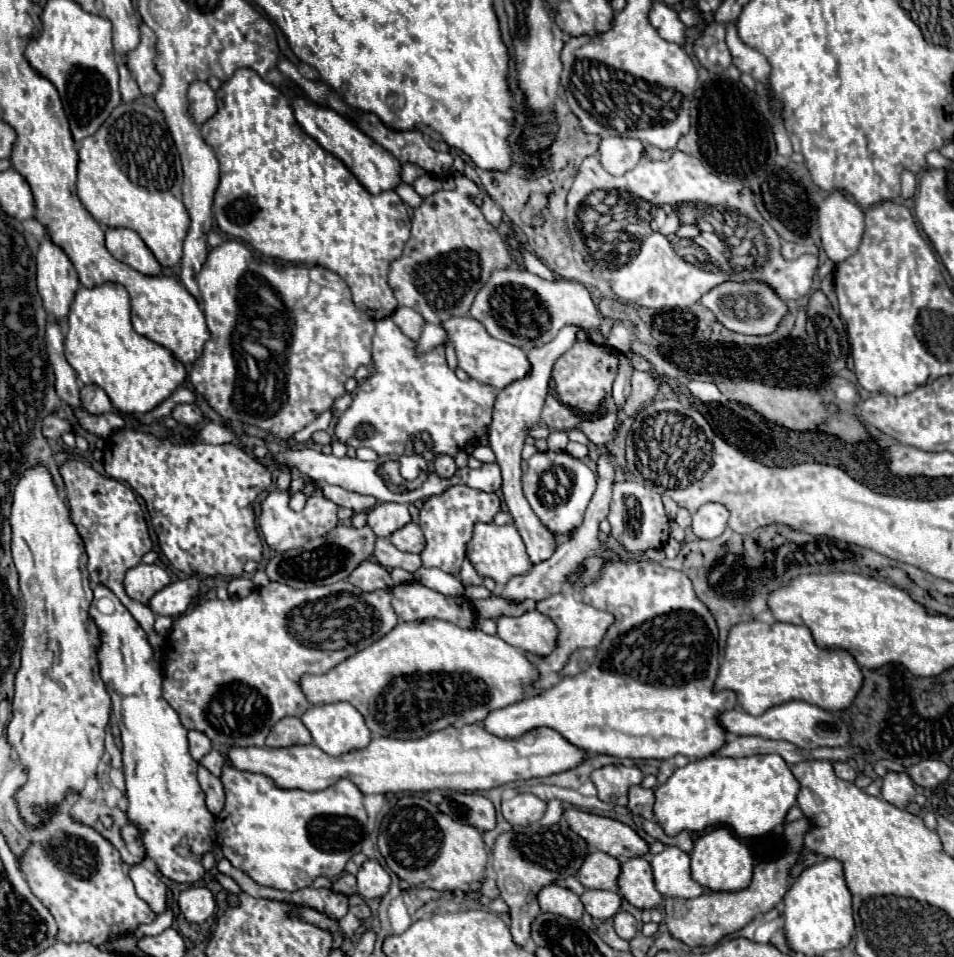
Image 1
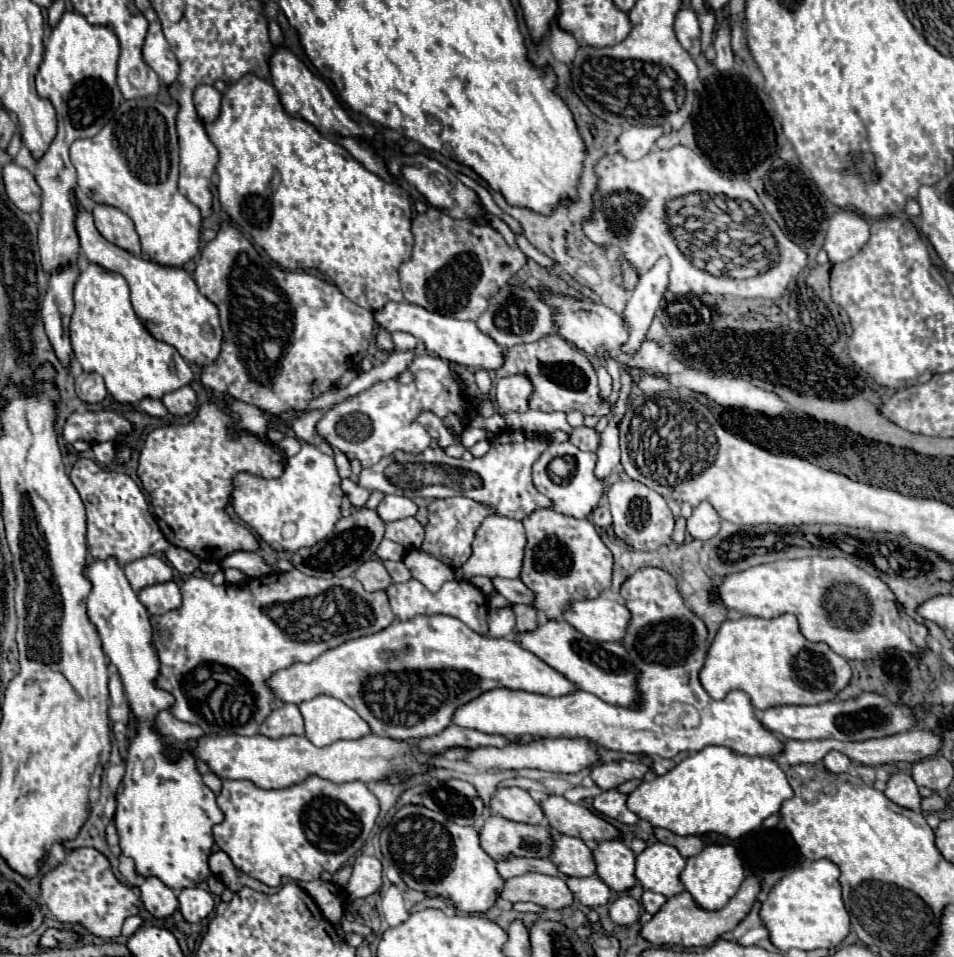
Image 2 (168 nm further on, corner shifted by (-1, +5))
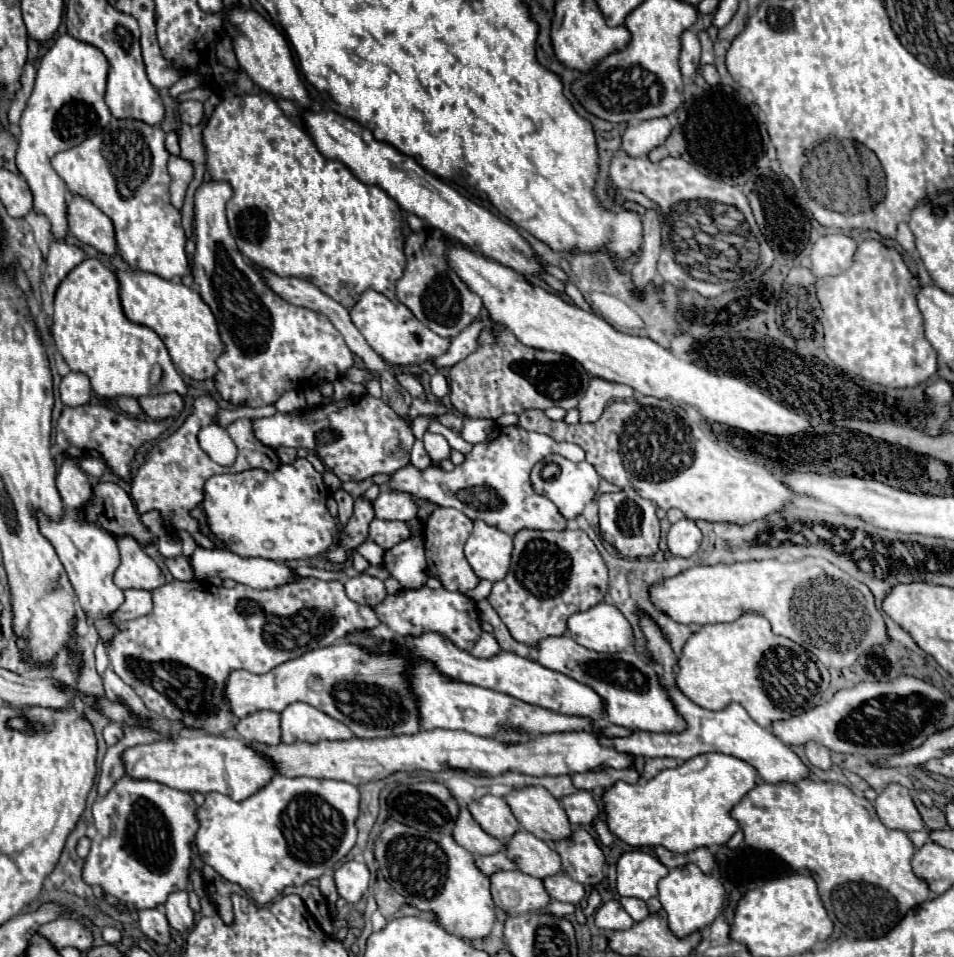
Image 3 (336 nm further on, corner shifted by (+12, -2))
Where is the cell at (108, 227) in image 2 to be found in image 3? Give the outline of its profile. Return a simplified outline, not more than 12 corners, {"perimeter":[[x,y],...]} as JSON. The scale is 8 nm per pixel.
{"perimeter":[[81,195],[67,203],[67,225],[81,243],[117,251],[111,219]]}

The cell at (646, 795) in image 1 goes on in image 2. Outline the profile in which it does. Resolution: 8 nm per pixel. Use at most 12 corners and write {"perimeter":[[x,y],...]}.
{"perimeter":[[606,790],[594,808],[624,824],[636,824],[638,814],[626,806],[628,794]]}

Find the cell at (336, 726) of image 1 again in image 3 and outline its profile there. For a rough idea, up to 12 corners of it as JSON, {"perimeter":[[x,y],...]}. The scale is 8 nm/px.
{"perimeter":[[307,703],[281,713],[281,741],[351,739],[343,723]]}

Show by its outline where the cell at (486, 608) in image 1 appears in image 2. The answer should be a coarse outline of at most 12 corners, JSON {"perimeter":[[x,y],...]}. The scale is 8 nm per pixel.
{"perimeter":[[516,604],[516,628],[534,630],[538,612],[532,606]]}

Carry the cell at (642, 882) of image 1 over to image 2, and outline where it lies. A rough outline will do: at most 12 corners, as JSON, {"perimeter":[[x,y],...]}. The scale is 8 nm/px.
{"perimeter":[[622,840],[594,848],[598,876],[612,890],[638,886],[636,854]]}

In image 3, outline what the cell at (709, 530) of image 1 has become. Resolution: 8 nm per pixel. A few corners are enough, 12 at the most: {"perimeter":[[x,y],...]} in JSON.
{"perimeter":[[681,519],[667,533],[677,557],[691,557],[701,545],[701,531]]}

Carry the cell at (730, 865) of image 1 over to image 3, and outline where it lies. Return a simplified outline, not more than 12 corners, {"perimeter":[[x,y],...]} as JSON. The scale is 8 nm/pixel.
{"perimeter":[[697,865],[659,881],[669,931],[679,939],[709,927],[725,889]]}

